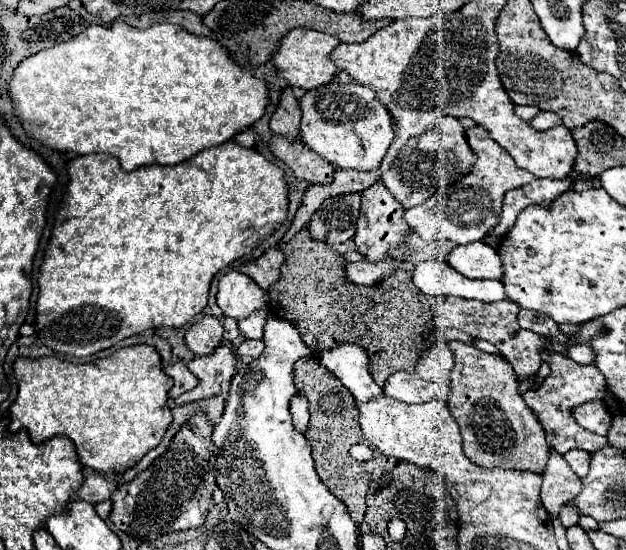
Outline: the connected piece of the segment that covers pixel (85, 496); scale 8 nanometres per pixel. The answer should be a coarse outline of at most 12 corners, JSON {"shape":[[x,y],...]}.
{"shape":[[88,474],[76,498],[98,504],[110,500],[118,482]]}

